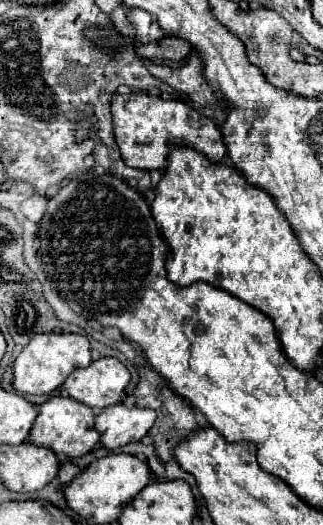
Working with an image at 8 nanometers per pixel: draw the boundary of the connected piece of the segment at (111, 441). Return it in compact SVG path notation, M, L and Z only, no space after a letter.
M114 404L104 408L96 416L96 430L100 432L100 444L108 450L116 450L128 442L140 442L152 428L156 412L150 408L126 408Z

